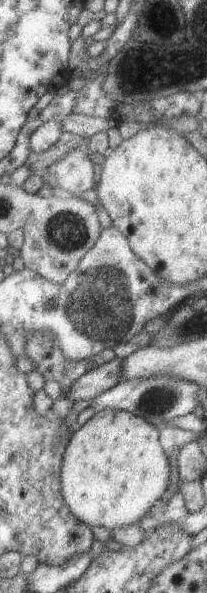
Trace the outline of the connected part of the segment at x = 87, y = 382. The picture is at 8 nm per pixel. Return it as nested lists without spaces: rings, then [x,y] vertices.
[[[115,357],[111,362],[84,374],[69,390],[64,403],[97,398],[124,380],[124,358]]]

